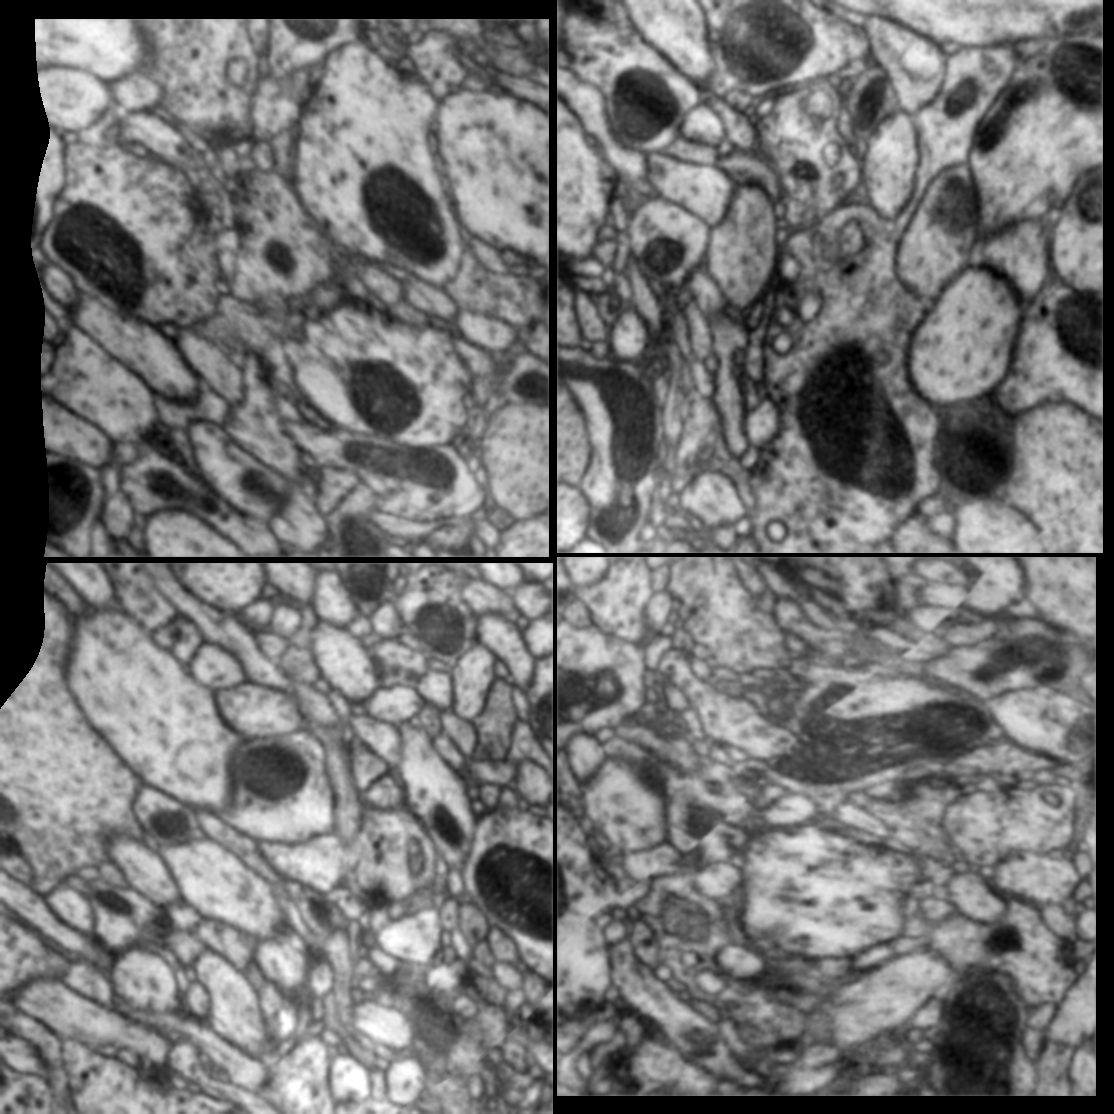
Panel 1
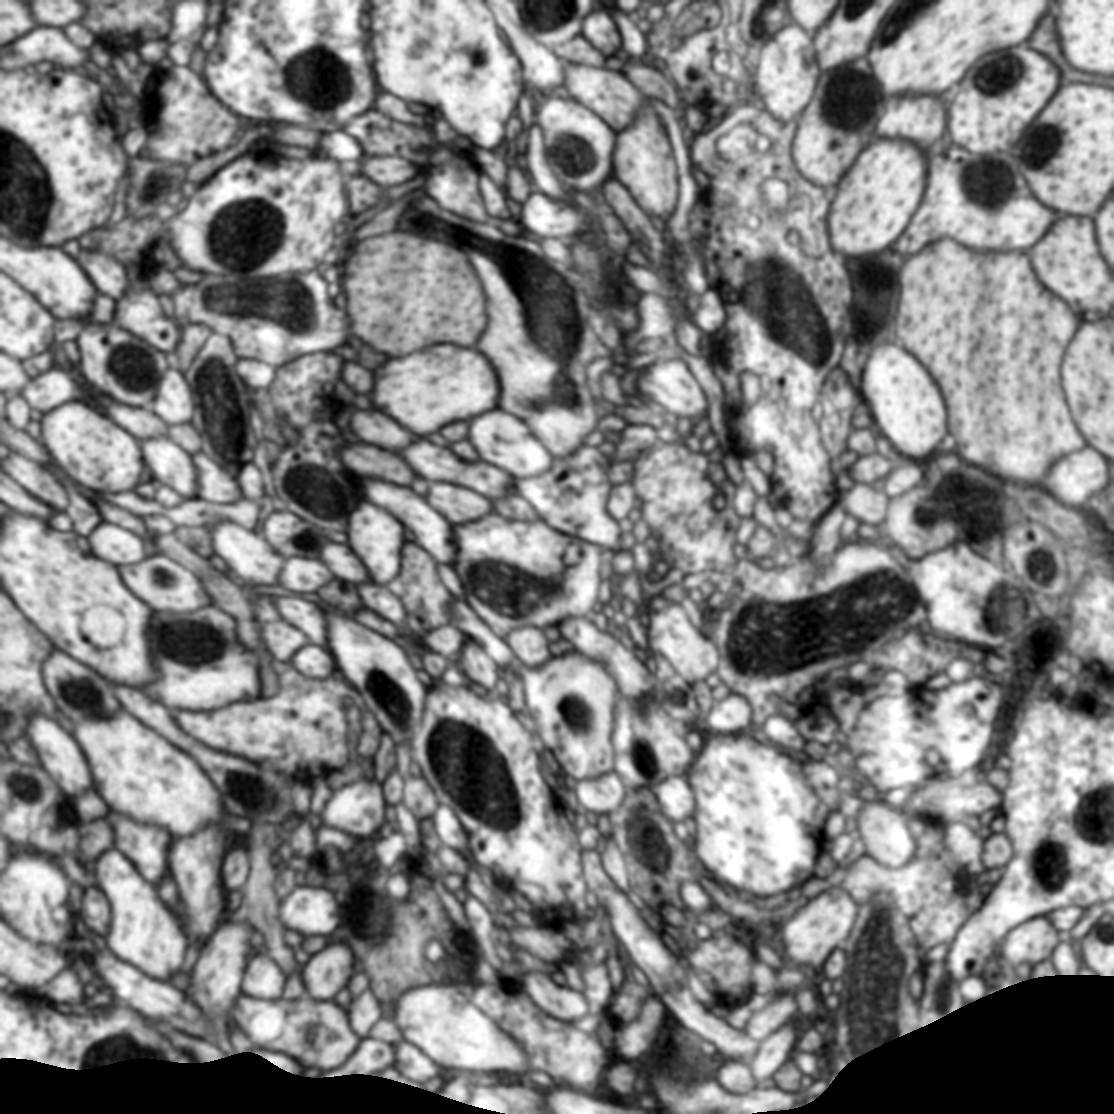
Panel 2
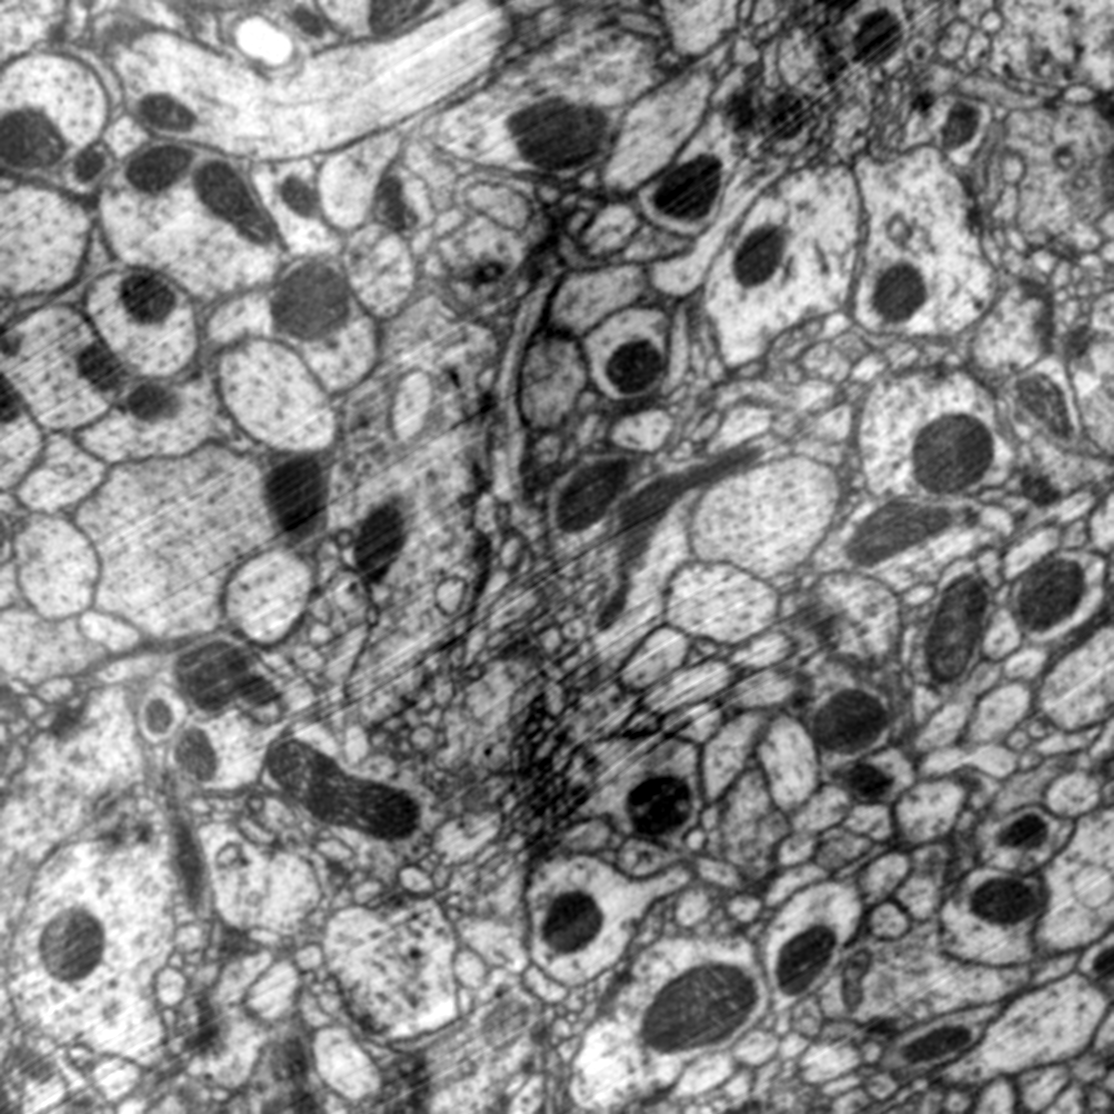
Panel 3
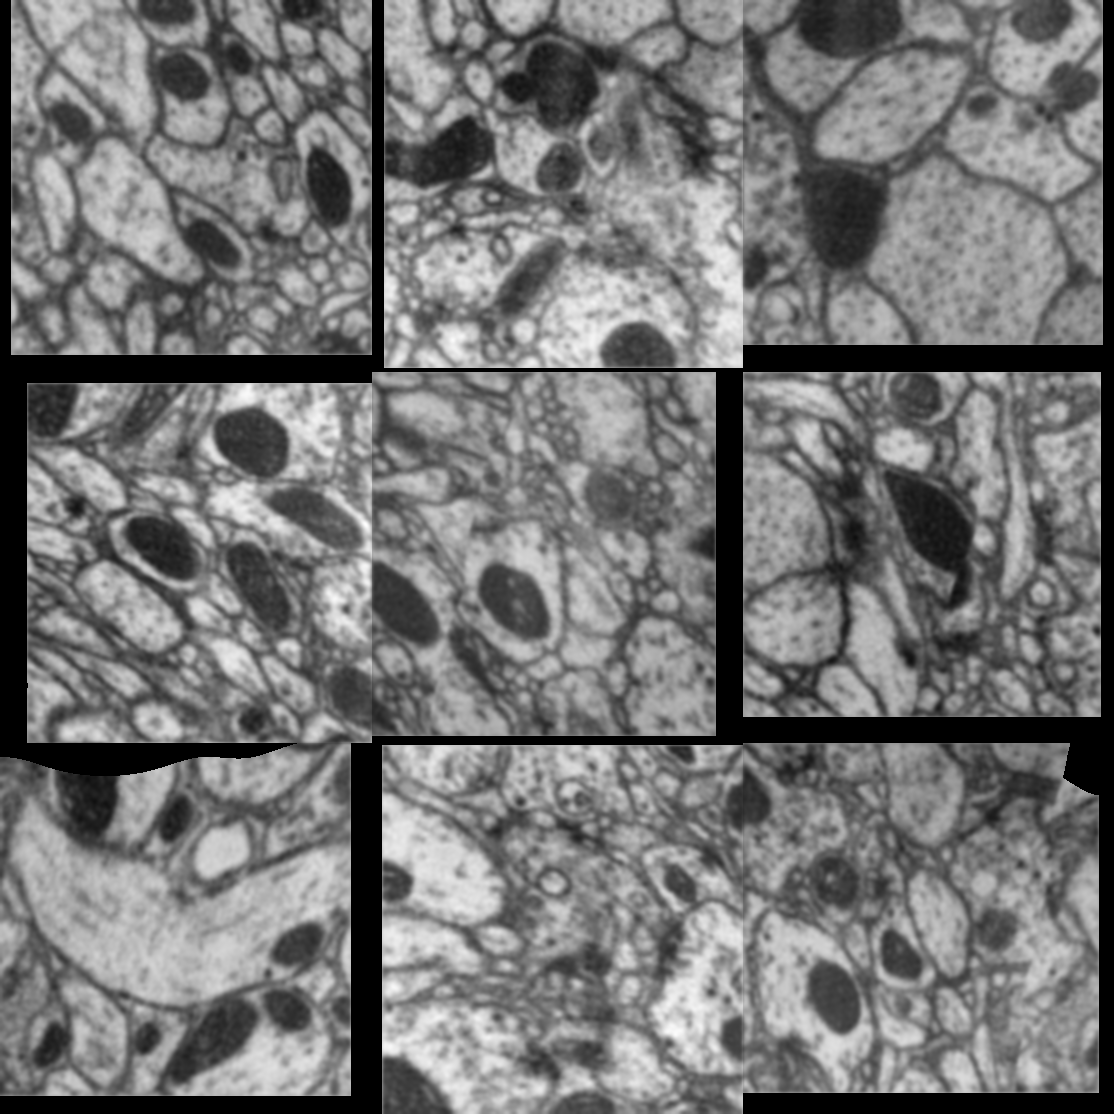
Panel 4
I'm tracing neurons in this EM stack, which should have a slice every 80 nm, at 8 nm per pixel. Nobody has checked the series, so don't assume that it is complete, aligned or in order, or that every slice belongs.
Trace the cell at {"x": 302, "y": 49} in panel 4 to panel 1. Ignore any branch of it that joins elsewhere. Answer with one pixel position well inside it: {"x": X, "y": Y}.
{"x": 399, "y": 704}

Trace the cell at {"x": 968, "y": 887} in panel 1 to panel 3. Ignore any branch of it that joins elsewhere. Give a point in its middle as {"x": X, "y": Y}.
{"x": 275, "y": 995}

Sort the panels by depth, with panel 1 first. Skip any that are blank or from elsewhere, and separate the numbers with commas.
1, 2, 3, 4

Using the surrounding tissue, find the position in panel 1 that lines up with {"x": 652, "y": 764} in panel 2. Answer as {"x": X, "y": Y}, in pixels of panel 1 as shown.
{"x": 694, "y": 857}

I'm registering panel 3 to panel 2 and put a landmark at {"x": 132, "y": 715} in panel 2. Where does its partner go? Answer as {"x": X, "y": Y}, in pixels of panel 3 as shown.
{"x": 1071, "y": 969}

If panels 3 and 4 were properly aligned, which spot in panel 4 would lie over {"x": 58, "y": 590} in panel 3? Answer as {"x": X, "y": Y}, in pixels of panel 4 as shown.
{"x": 712, "y": 12}

